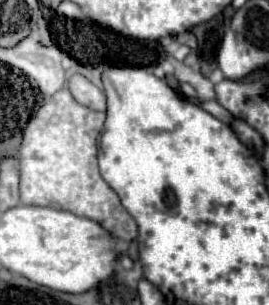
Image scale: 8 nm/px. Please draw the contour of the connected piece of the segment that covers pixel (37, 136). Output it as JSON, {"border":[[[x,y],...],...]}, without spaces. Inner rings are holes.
{"border":[[[67,88],[59,90],[49,102],[45,102],[23,130],[19,150],[21,204],[69,210],[75,216],[99,222],[113,238],[131,242],[137,238],[137,224],[131,214],[123,210],[119,196],[107,186],[97,168],[97,138],[103,122],[103,112],[79,106]]]}

